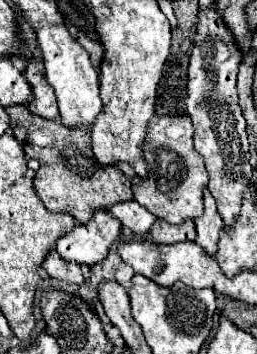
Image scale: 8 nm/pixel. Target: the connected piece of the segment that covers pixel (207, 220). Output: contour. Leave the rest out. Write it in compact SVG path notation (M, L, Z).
M208 188L204 190L204 214L194 218L194 222L196 222L196 242L202 248L206 248L210 256L214 256L214 252L218 250L218 232L224 228L224 222L218 214L216 200L208 192Z

